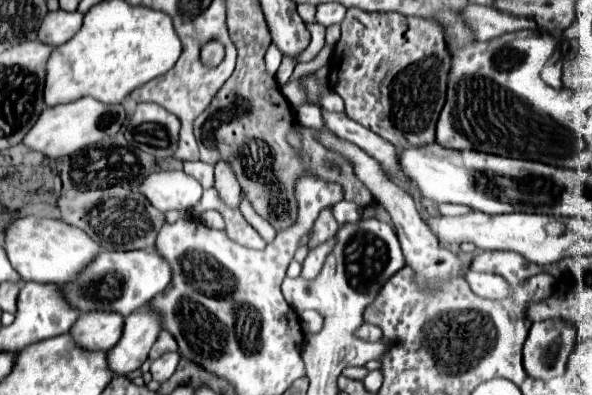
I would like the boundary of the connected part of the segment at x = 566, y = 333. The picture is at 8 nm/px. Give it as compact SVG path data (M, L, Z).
M564 320L534 322L524 342L524 368L532 378L562 376L576 344L576 328Z

